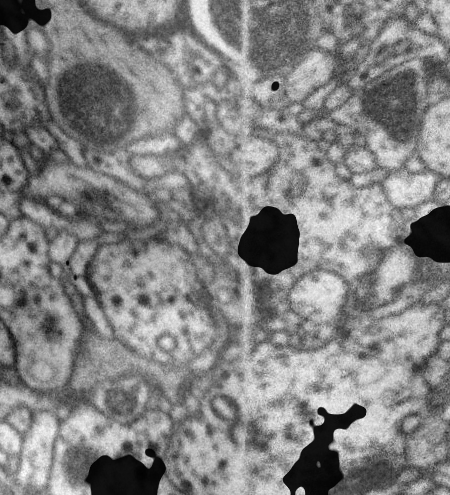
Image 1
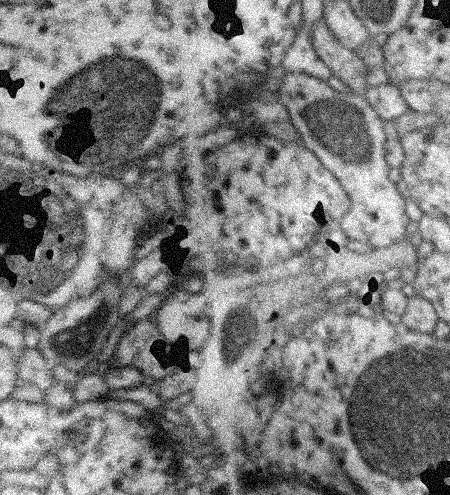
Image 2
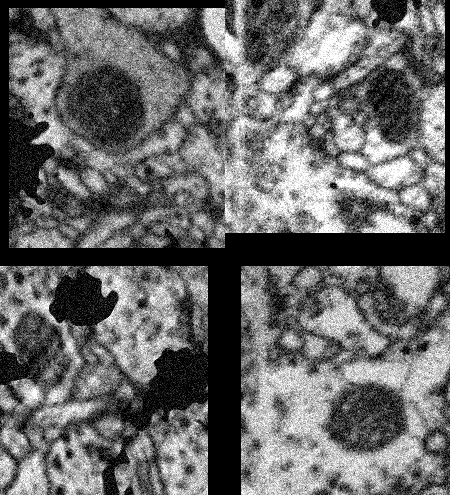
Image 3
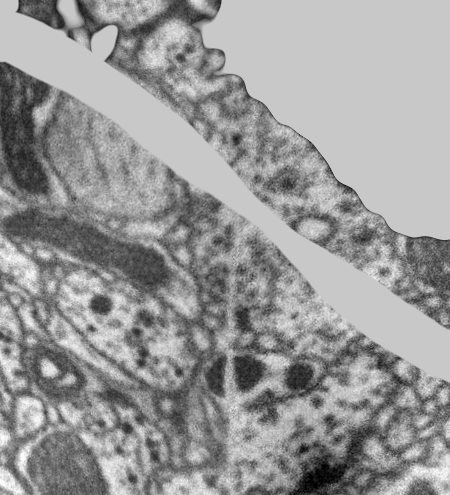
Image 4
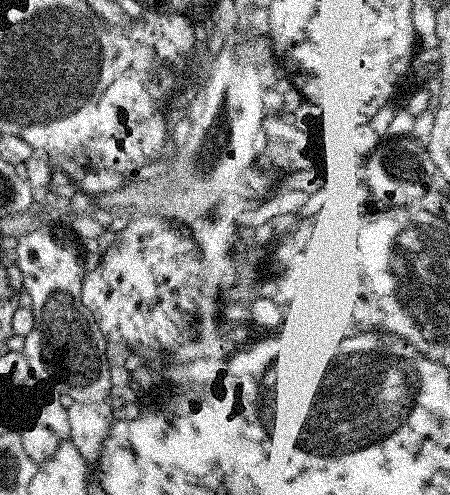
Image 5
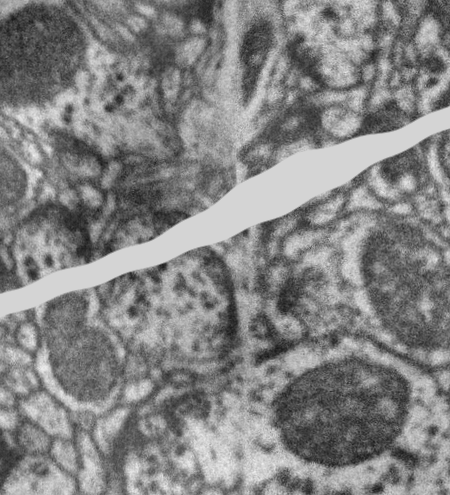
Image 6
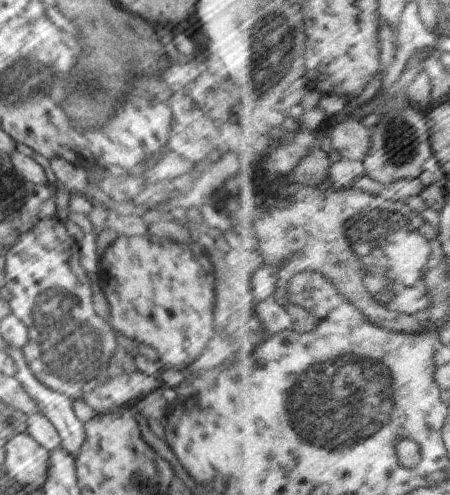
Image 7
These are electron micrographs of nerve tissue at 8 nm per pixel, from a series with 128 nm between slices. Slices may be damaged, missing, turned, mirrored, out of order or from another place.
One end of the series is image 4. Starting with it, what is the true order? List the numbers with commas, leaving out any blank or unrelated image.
4, 1, 3, 7, 6, 5, 2

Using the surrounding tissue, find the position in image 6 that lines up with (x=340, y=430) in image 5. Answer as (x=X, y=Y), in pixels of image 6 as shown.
(x=330, y=437)

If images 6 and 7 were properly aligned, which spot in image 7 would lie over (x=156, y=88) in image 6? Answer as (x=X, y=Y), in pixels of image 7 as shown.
(x=161, y=100)

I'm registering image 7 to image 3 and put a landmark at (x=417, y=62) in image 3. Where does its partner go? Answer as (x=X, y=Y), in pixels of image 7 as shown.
(x=423, y=77)

